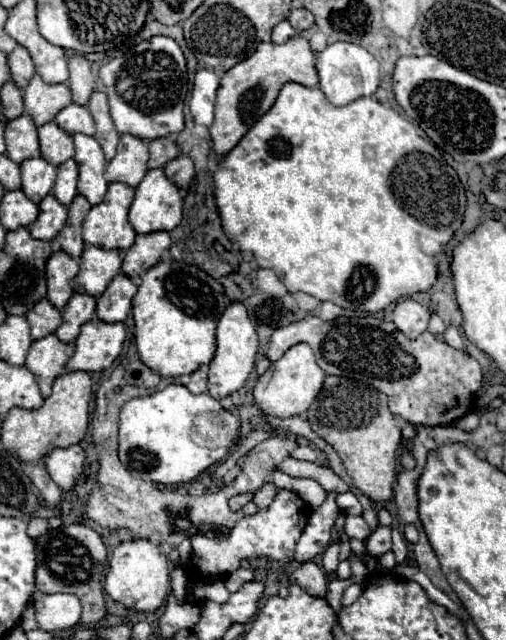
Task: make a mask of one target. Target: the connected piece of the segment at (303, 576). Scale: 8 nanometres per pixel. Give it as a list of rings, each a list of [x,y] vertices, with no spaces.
[[[309,561],[309,563],[299,565],[291,573],[289,581],[295,583],[295,585],[299,585],[301,589],[305,589],[313,597],[325,597],[327,595],[327,579],[325,579],[323,569],[317,563]]]

